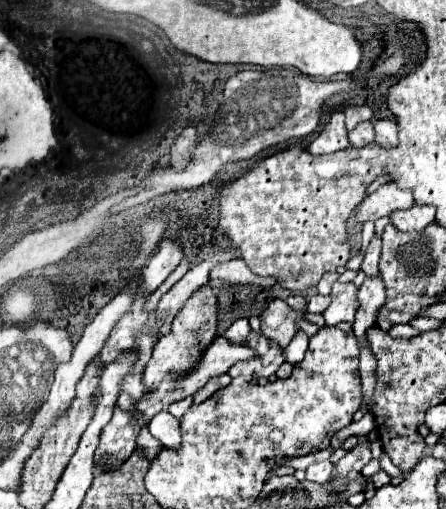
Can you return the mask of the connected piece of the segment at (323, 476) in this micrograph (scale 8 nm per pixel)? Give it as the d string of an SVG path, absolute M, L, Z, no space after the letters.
M320 461L320 463L312 463L306 469L306 479L308 481L316 481L316 483L326 483L332 477L332 469L334 465L330 461Z

